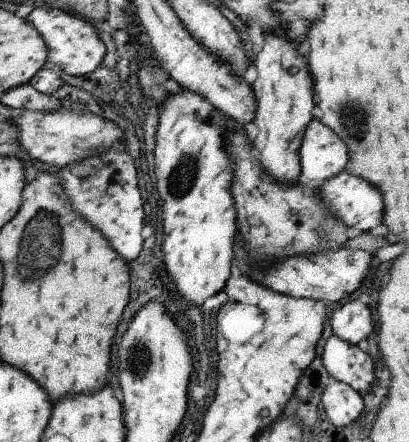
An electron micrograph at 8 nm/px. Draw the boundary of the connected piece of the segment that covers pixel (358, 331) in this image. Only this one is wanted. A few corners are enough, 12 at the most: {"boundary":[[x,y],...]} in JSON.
{"boundary":[[357,299],[329,317],[333,337],[355,347],[373,331],[371,313]]}

